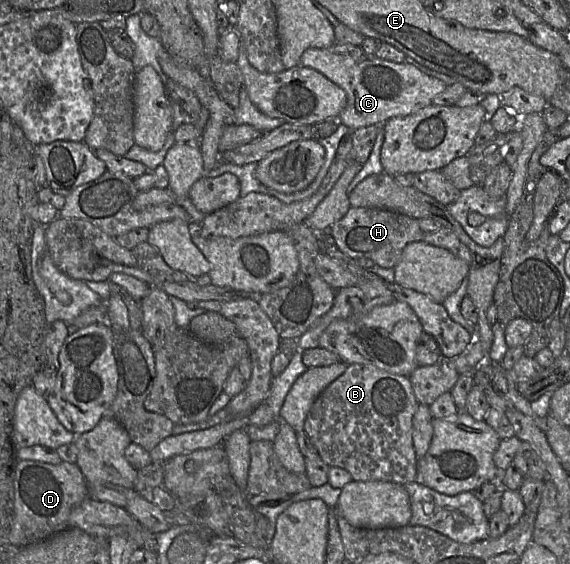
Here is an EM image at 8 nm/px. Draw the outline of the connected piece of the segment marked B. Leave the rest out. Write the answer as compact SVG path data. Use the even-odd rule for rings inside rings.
M351 364L315 400L305 419L304 430L322 460L330 467L344 468L353 480L388 481L404 485L416 481L417 459L412 419L419 404L409 377L372 365Z

